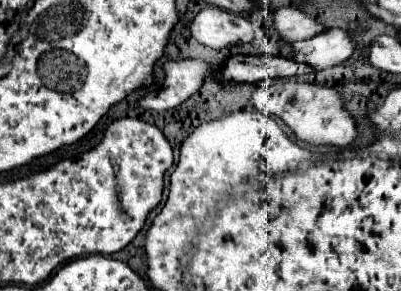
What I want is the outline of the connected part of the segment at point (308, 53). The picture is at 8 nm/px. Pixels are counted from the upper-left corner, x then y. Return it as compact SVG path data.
M329 28L315 38L293 42L293 58L297 62L311 64L315 70L325 70L331 66L337 66L351 58L351 54L357 50L357 42L347 34L347 30L341 28Z

